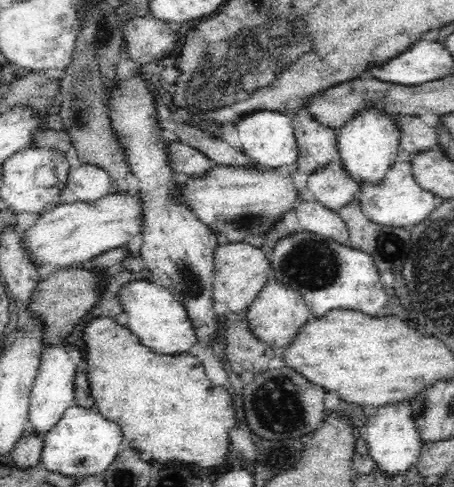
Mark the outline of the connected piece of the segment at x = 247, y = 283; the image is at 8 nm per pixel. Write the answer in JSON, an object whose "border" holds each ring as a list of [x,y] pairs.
{"border":[[[228,242],[215,246],[213,278],[213,310],[223,317],[228,312],[242,312],[252,304],[260,288],[264,286],[269,276],[274,274],[271,261],[260,248],[246,242]]]}

